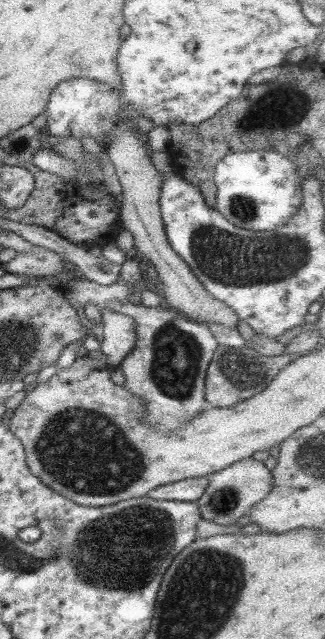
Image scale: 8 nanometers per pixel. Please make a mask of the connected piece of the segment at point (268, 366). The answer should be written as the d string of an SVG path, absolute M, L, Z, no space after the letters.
M217 345L206 369L205 402L207 406L226 408L252 395L259 394L261 389L266 388L267 384L271 383L271 380L281 371L281 368L297 357L299 355L293 353L267 357L259 355L253 348L247 348L245 345L241 347Z

